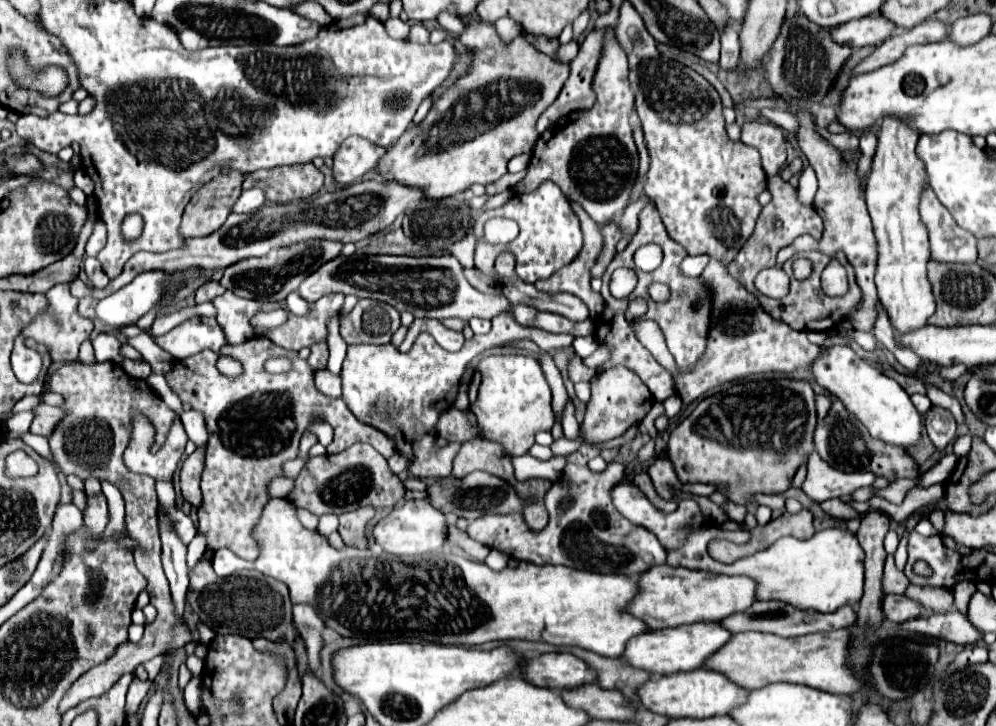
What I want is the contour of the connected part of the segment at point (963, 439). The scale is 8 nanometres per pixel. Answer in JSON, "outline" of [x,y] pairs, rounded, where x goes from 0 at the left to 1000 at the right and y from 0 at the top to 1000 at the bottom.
{"outline":[[[962,601],[958,609],[958,625],[960,628],[970,628],[970,623],[974,623],[976,614],[976,601]]]}

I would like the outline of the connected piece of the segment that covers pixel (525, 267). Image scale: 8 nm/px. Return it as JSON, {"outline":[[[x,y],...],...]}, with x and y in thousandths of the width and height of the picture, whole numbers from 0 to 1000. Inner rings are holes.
{"outline":[[[546,251],[532,267],[516,267],[506,284],[484,292],[484,298],[478,306],[478,320],[476,322],[480,328],[478,350],[476,350],[476,364],[480,366],[480,372],[484,372],[486,377],[494,380],[494,366],[496,366],[498,353],[502,347],[512,347],[518,355],[518,377],[526,388],[538,388],[542,383],[554,380],[564,366],[572,364],[574,355],[584,342],[582,303],[576,295],[576,289],[574,289],[572,278],[568,275],[568,270],[564,270],[564,262],[556,251]],[[498,298],[514,300],[522,311],[520,328],[514,331],[508,339],[506,336],[490,336],[490,333],[484,331],[486,328],[486,309],[488,309],[488,303],[498,300]]]}

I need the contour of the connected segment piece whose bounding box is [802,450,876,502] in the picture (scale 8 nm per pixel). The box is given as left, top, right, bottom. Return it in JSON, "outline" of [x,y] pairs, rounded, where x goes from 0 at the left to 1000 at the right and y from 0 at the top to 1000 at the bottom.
{"outline":[[[819,620],[811,628],[811,656],[805,667],[805,675],[813,689],[827,691],[831,686],[845,686],[861,672],[876,672],[880,661],[878,650],[843,650],[839,645],[833,645]]]}

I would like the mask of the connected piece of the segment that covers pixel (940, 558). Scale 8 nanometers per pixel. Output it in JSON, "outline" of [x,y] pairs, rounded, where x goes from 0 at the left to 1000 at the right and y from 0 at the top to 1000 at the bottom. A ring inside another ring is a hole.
{"outline":[[[914,733],[912,774],[908,782],[908,791],[914,796],[914,802],[956,810],[962,802],[962,788],[976,788],[976,780],[966,774],[962,749],[956,741],[950,741],[950,738],[928,741],[920,733]],[[922,771],[930,774],[936,782],[934,796],[924,796],[918,791],[918,777]]]}

